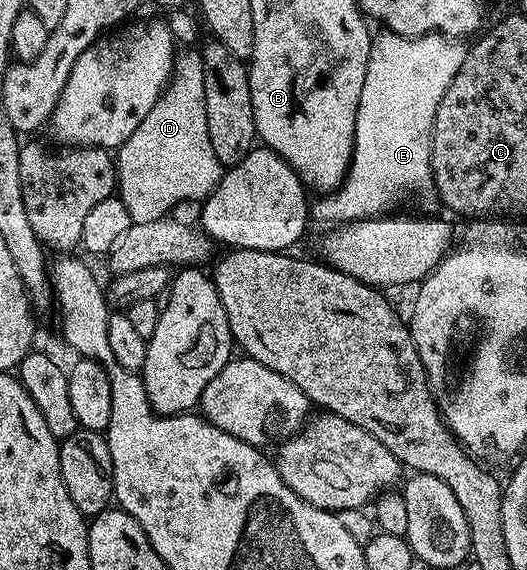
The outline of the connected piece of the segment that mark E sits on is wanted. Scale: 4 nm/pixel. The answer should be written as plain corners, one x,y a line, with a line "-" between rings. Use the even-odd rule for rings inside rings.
382,30
371,39
368,54
368,74
364,74
364,86
360,89
360,102
356,110
354,131
354,157
346,171
342,185
333,192
325,193
312,208
315,221
323,220
326,226
353,224
356,220
370,220
381,216
401,196
415,192
418,196
434,192
434,175
430,165
430,131
436,118
436,106
444,98
444,90
456,78
456,70
464,66
467,45
441,34
429,36
401,36

